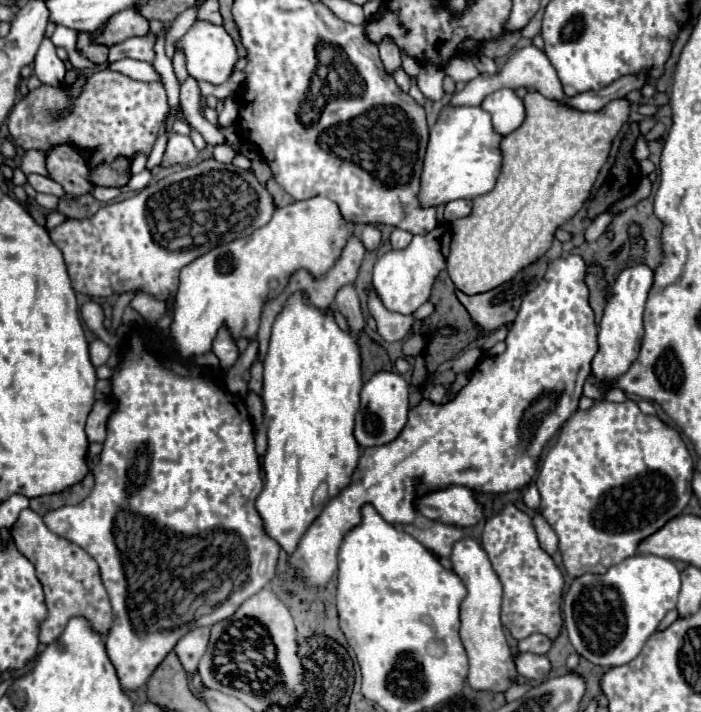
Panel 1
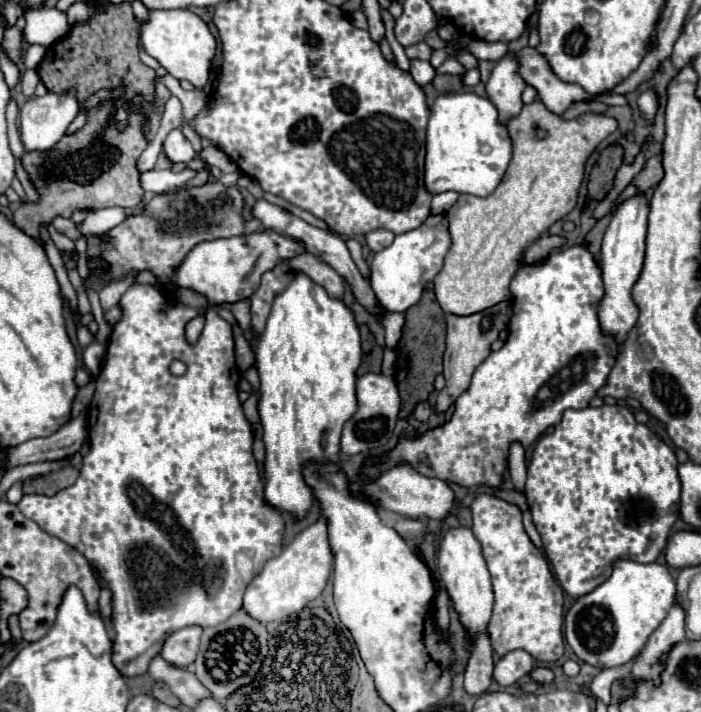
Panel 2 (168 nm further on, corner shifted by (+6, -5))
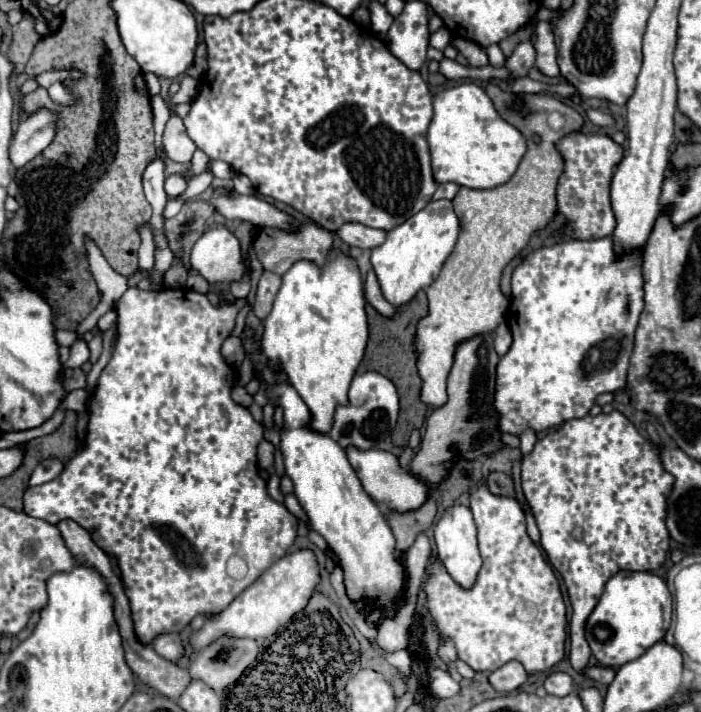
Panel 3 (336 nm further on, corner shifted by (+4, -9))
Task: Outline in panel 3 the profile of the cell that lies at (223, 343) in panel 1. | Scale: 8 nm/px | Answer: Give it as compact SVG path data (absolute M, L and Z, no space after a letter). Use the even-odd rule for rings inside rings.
M138 287L126 289L126 293L116 303L118 313L118 333L116 333L116 345L112 359L104 367L98 387L92 393L90 399L90 423L88 423L88 435L86 435L86 449L82 449L74 459L70 459L64 467L64 471L38 487L30 487L24 493L24 513L42 521L48 521L50 525L58 525L64 519L76 521L80 527L88 529L94 543L110 557L116 559L116 565L120 569L120 577L124 583L126 597L130 601L132 609L132 621L134 621L134 633L136 639L144 645L150 645L158 635L164 633L180 633L190 625L190 621L196 615L218 615L222 613L236 595L240 595L248 585L252 585L276 559L284 557L288 547L296 539L298 519L278 501L274 501L268 495L266 481L258 473L256 463L256 447L262 441L262 425L256 423L250 415L250 411L242 405L238 405L232 397L232 385L234 385L234 371L222 357L222 343L232 333L234 321L238 315L238 309L244 307L246 301L236 301L234 305L214 307L206 295L196 293L192 289L160 289L160 291L142 291ZM230 555L240 555L248 563L248 575L240 581L232 579L226 573L226 563Z

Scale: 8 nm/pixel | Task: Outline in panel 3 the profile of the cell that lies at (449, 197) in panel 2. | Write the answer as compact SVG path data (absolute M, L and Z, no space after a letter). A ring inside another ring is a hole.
M444 183L444 185L438 185L438 189L436 189L432 199L434 201L438 201L438 199L454 199L456 193L458 193L458 185L456 183Z

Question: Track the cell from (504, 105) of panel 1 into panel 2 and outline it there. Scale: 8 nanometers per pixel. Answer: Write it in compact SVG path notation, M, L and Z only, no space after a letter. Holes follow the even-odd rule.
M508 51L508 55L502 57L494 67L490 81L486 85L488 97L498 109L502 123L508 123L510 117L516 117L520 113L520 107L524 105L520 99L524 87L526 81L522 79L522 75L518 75L518 55L514 51Z

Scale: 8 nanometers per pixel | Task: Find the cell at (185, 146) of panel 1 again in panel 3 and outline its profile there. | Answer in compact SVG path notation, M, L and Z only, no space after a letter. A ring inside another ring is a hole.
M176 115L170 117L164 129L164 149L166 149L166 157L176 163L190 163L192 153L196 151L194 141L186 135L182 119Z

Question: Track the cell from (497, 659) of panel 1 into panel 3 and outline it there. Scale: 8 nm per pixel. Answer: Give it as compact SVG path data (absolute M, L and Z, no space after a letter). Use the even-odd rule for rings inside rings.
M454 505L454 507L446 509L442 519L434 527L434 541L436 541L436 549L438 549L438 559L442 561L448 575L462 589L470 589L476 583L476 577L482 567L482 557L480 557L478 543L476 543L476 525L474 525L470 509L462 507L462 505Z

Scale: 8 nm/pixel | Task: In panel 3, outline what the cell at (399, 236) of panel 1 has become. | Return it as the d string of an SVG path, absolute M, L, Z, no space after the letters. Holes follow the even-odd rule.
M346 223L346 225L342 225L338 229L338 235L350 247L360 247L360 249L376 249L386 239L386 233L382 229L372 229L372 227L360 225L360 223Z

